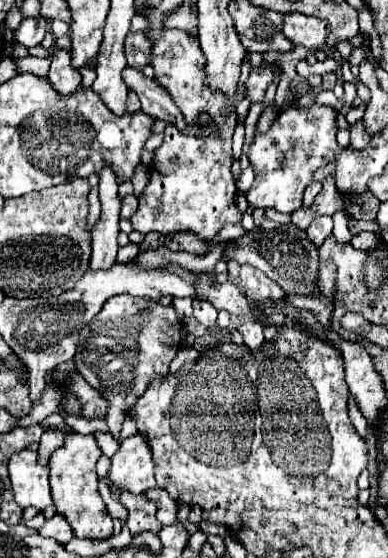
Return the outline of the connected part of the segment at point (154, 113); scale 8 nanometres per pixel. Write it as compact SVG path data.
M125 67L123 81L127 83L127 87L131 91L135 91L139 95L143 113L147 113L155 119L173 121L179 129L185 129L185 133L197 133L197 137L203 135L201 125L185 125L181 111L177 109L177 105L173 105L173 97L169 97L169 93L165 93L165 89L161 89L161 85L157 85L157 81L145 77L141 71L131 69L131 67Z

